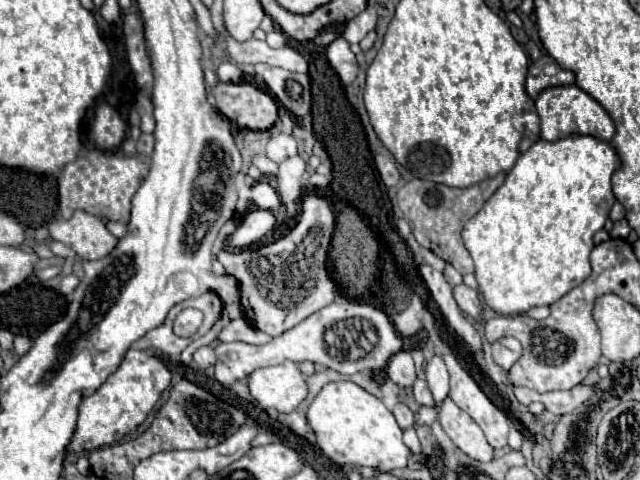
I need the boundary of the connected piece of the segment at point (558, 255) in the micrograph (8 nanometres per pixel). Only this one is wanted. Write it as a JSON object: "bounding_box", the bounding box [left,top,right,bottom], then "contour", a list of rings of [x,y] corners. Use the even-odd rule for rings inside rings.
{"bounding_box":[462,135,620,315],"contour":[[[570,135],[566,139],[560,139],[556,143],[550,143],[550,141],[544,141],[544,139],[538,139],[526,153],[522,153],[516,161],[516,165],[512,167],[512,171],[508,173],[506,181],[498,187],[498,191],[484,203],[484,207],[464,225],[464,231],[462,231],[462,241],[464,241],[464,247],[468,249],[468,253],[472,255],[474,259],[474,275],[476,275],[476,281],[478,281],[478,291],[482,293],[484,297],[484,303],[496,311],[498,315],[520,315],[520,313],[526,313],[528,309],[532,307],[540,307],[540,305],[552,305],[554,301],[558,301],[562,295],[566,295],[572,287],[580,285],[588,275],[590,275],[590,251],[594,247],[594,235],[604,227],[606,219],[608,219],[608,213],[614,205],[612,201],[612,185],[610,185],[610,177],[612,173],[620,167],[620,159],[616,155],[616,151],[610,147],[610,143],[602,141],[602,139],[596,139],[596,137],[590,137],[590,135]]]}

